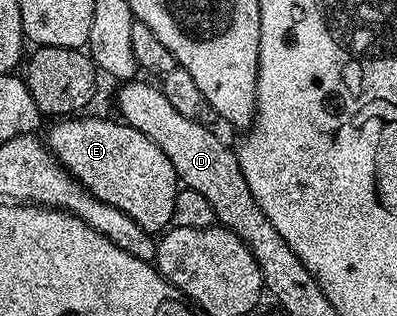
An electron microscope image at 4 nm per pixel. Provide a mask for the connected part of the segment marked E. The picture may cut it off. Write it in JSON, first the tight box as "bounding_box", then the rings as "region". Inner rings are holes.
{"bounding_box":[44,116,180,232],"region":[[[62,116],[47,134],[44,141],[50,152],[58,157],[58,163],[70,173],[96,200],[104,200],[104,204],[112,204],[120,212],[132,216],[140,228],[151,232],[162,232],[174,221],[174,205],[180,189],[176,172],[172,168],[172,160],[144,136],[144,132],[136,132],[136,128],[127,126],[121,120],[113,122],[110,118],[82,118],[86,116]]]}

